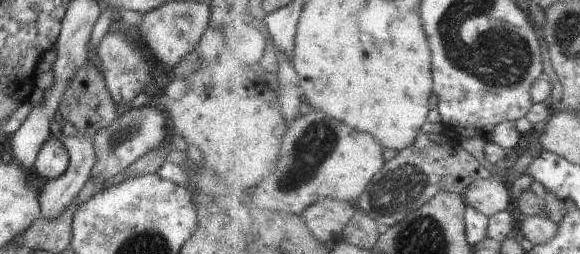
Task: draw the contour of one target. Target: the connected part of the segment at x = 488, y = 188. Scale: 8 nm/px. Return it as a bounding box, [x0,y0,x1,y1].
[462,179,514,217]

